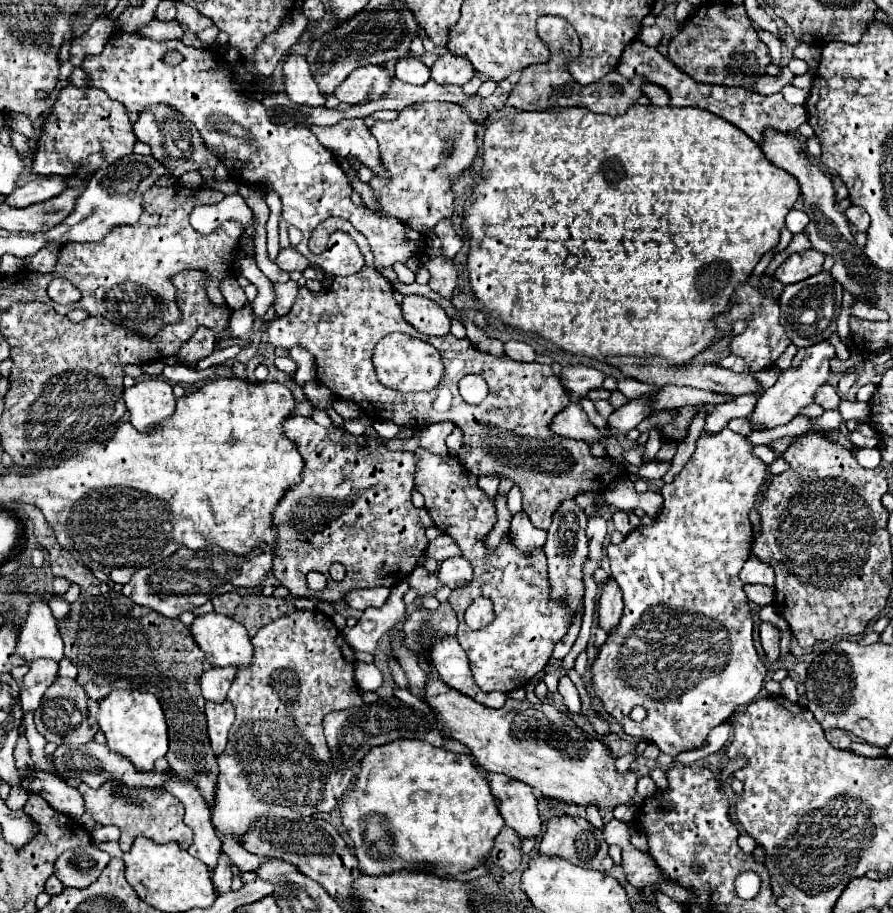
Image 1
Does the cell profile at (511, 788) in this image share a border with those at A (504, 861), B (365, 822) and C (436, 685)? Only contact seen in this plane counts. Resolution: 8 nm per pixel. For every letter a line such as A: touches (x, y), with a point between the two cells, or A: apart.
A: touches (514, 831)
B: touches (495, 800)
C: touches (513, 779)

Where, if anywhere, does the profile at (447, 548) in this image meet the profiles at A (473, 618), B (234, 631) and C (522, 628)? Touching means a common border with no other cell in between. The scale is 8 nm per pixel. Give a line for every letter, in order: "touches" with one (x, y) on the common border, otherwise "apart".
A: apart
B: apart
C: touches (454, 541)

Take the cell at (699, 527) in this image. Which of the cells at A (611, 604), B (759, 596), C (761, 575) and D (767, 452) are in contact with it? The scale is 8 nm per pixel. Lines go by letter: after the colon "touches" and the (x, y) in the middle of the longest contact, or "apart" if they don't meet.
A: touches (622, 601)
B: touches (746, 596)
C: touches (741, 569)
D: touches (758, 457)

